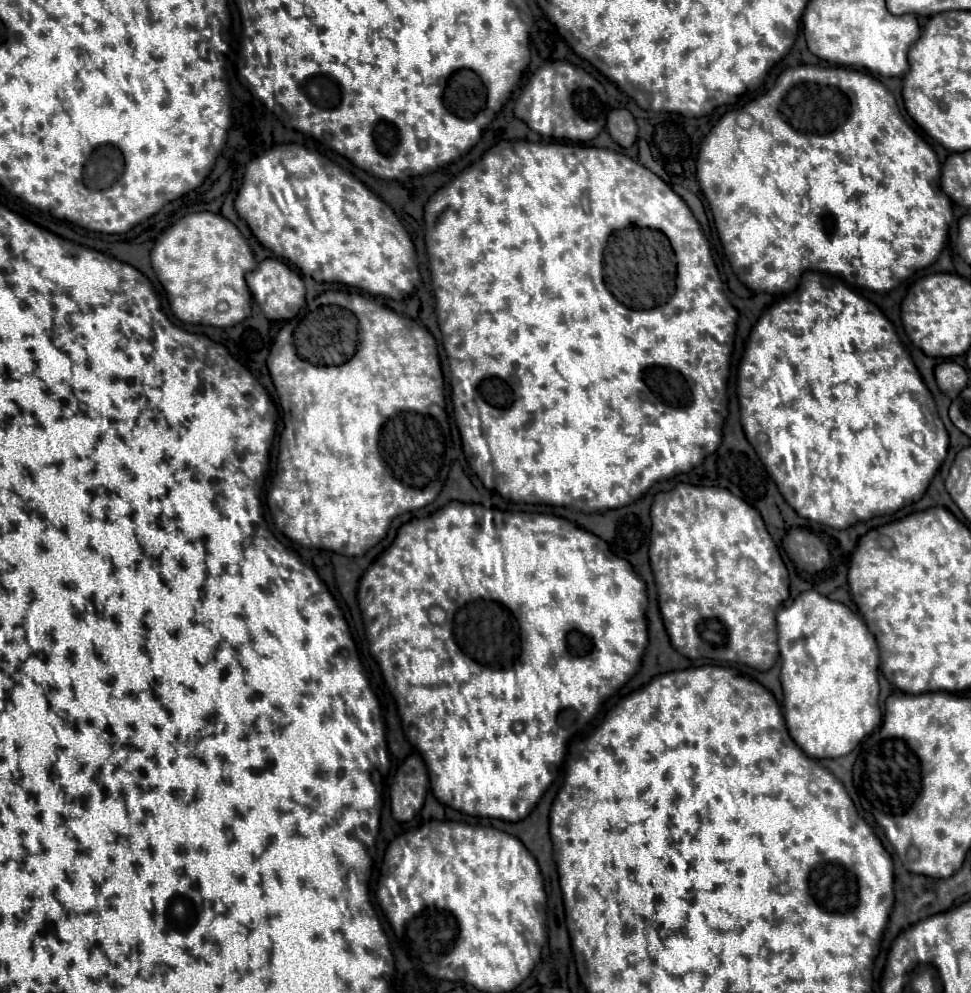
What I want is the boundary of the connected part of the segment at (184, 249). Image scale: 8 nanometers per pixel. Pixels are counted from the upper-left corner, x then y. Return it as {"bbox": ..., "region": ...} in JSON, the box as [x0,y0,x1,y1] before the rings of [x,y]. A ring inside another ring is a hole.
{"bbox":[150,211,256,327],"region":[[[210,211],[184,215],[162,233],[150,251],[150,259],[158,281],[166,289],[170,309],[180,321],[232,327],[250,315],[252,297],[244,277],[254,271],[256,261],[242,233],[226,217]]]}

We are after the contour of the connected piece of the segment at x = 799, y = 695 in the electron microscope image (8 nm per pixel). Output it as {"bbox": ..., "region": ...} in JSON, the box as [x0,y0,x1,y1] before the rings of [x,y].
{"bbox":[776,591,882,759],"region":[[[818,591],[800,593],[790,605],[780,607],[776,613],[778,647],[780,647],[780,683],[784,699],[782,714],[788,733],[794,743],[814,759],[834,759],[848,755],[866,735],[870,735],[882,721],[878,709],[878,645],[868,631],[864,619],[852,613],[844,603],[830,601]]]}

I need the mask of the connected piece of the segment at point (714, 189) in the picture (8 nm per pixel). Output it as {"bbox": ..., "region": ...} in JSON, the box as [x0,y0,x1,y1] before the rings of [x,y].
{"bbox":[696,65,953,293],"region":[[[800,65],[785,69],[778,77],[778,83],[768,93],[739,109],[727,112],[720,119],[720,123],[704,141],[696,167],[698,183],[712,209],[714,223],[732,271],[752,291],[790,293],[796,289],[804,271],[824,271],[844,277],[850,287],[886,293],[918,269],[926,269],[938,259],[948,238],[948,223],[953,220],[953,203],[940,189],[940,163],[936,153],[922,139],[922,135],[904,121],[892,93],[878,79],[864,71],[818,65]]]}

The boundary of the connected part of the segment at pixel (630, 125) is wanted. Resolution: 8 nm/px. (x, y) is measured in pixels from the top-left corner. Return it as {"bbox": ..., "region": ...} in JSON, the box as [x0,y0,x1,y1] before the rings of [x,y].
{"bbox":[606,109,636,147],"region":[[[614,109],[608,113],[606,129],[620,147],[630,147],[636,141],[636,121],[628,109]]]}

